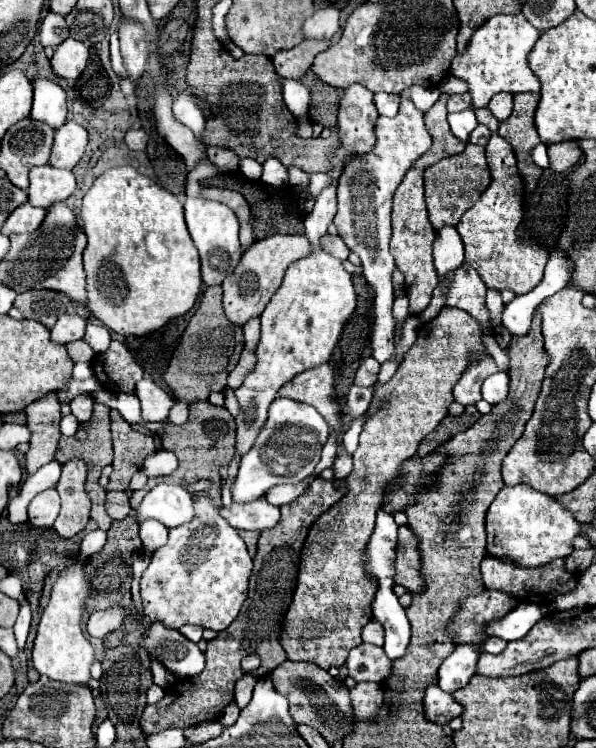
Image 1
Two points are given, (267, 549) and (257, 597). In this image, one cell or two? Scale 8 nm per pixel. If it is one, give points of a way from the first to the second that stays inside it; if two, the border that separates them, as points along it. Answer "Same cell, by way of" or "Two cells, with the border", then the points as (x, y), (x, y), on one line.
Same cell, by way of (258, 592)

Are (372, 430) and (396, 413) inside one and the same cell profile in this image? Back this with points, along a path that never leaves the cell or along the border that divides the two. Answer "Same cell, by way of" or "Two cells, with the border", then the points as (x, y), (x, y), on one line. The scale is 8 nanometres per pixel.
Same cell, by way of (385, 426)

